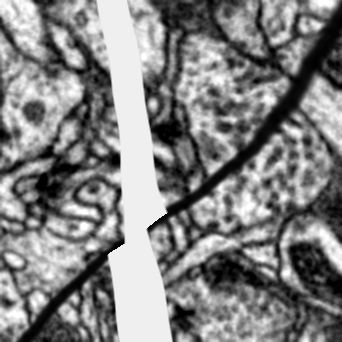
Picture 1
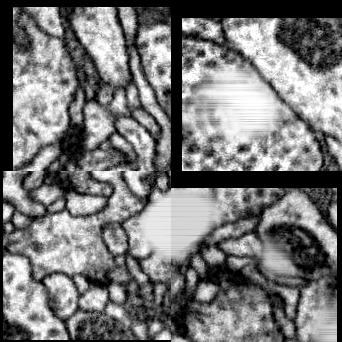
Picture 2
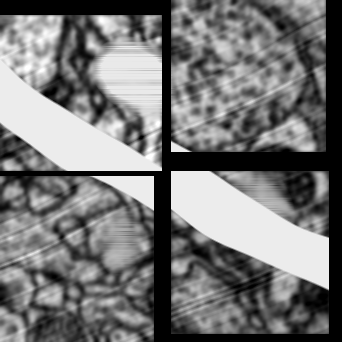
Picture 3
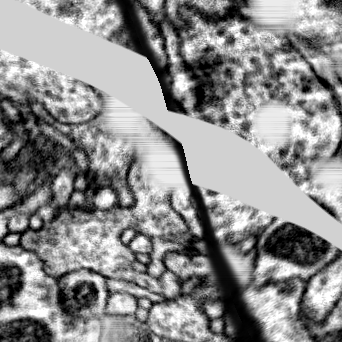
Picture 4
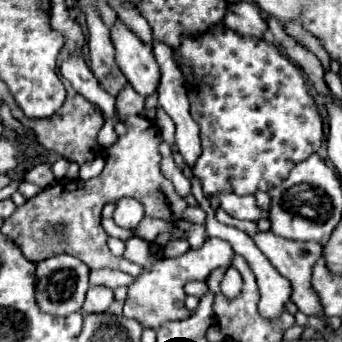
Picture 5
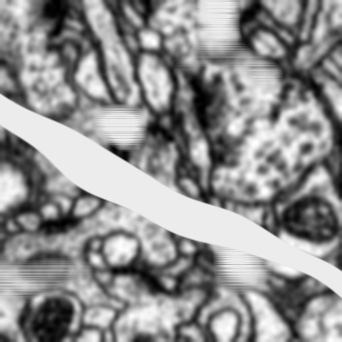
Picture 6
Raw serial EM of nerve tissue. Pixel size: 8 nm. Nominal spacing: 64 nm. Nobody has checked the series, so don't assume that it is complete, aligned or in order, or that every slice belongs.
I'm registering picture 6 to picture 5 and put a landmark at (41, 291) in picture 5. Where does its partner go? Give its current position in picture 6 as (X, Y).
(34, 322)

